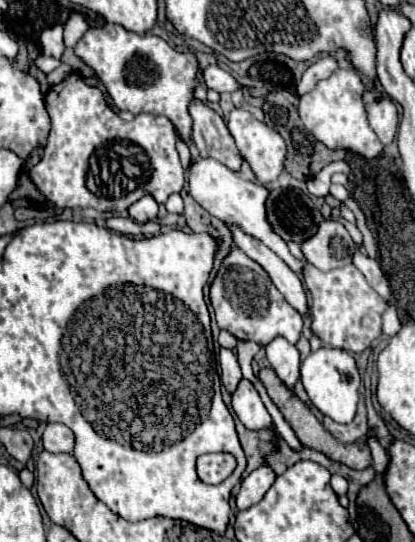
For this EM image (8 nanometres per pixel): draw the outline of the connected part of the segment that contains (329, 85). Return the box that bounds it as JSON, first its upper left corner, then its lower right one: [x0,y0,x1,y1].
[300,69,384,159]

